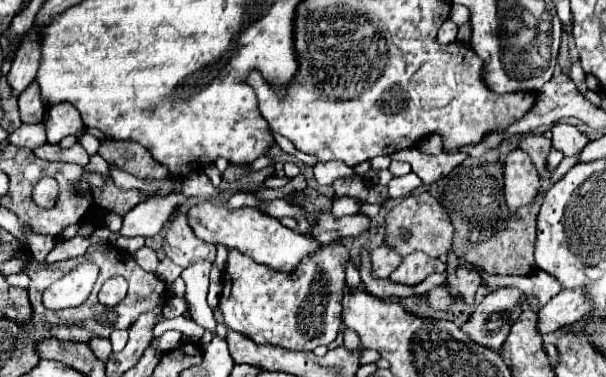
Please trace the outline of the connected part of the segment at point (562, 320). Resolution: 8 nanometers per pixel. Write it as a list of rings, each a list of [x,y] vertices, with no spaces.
[[[561,290],[537,312],[537,332],[541,336],[557,332],[589,312],[589,302],[581,290]]]

